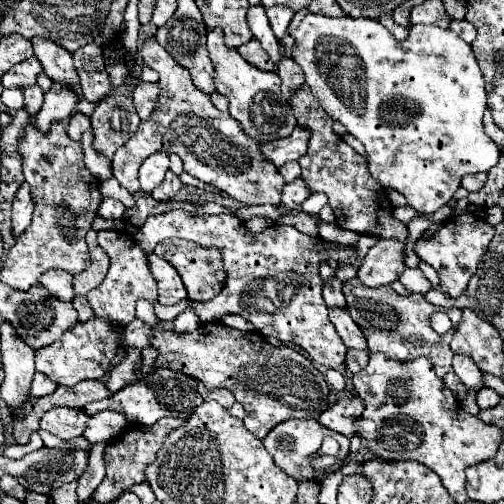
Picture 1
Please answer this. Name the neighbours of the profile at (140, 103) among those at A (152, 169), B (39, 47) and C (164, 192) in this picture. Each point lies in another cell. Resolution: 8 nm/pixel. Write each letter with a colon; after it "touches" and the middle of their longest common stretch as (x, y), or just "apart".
A: apart
B: apart
C: apart

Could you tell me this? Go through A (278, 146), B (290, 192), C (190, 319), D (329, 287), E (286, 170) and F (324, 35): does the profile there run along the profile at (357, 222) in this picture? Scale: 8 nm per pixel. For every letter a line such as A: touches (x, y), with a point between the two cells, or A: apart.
A: touches (308, 140)
B: touches (305, 184)
C: apart
D: apart
E: touches (300, 168)
F: touches (318, 102)

